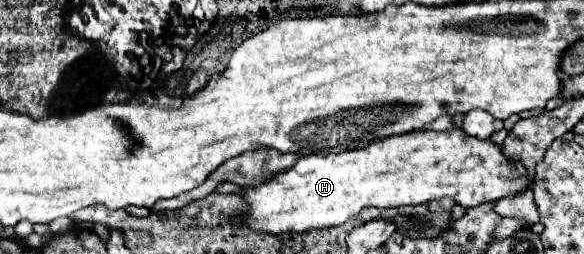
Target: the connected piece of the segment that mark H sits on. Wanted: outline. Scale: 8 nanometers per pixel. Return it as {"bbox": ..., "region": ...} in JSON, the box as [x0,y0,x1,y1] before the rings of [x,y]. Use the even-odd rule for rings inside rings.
{"bbox":[234,129,532,233],"region":[[[462,129],[452,131],[412,131],[398,137],[378,139],[368,147],[344,151],[338,155],[308,155],[300,157],[296,165],[284,173],[276,173],[268,183],[246,187],[244,199],[250,205],[246,215],[234,217],[236,223],[246,221],[250,229],[266,233],[284,233],[284,231],[308,231],[324,229],[332,225],[342,225],[348,217],[358,215],[364,207],[402,207],[402,205],[420,205],[432,199],[450,197],[454,203],[464,209],[476,207],[488,201],[498,201],[502,197],[520,195],[532,187],[528,171],[518,163],[504,157],[502,147],[492,139],[480,141],[466,135]]]}

